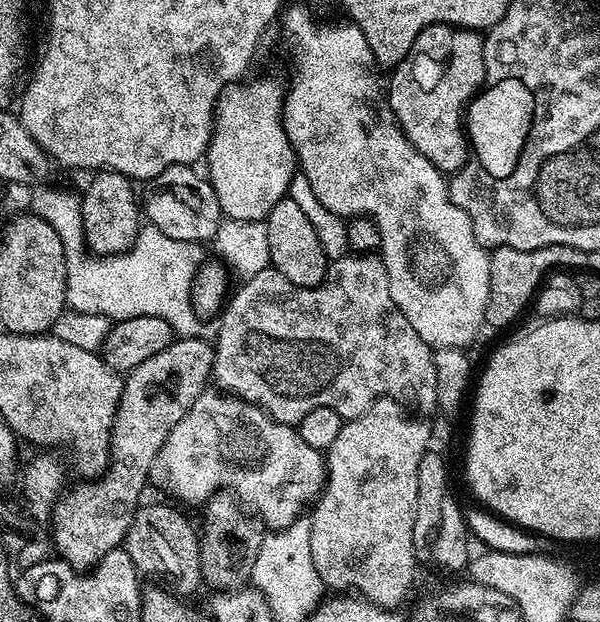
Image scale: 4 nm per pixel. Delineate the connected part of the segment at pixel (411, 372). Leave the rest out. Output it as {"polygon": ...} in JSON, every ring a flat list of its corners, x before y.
{"polygon":[[364,253,362,255,346,255,332,260,327,267,327,278,324,279,317,287,297,287,293,283,289,283,289,279,285,279,285,275,281,275,276,269,270,267,266,269,258,269,252,277,246,278,242,282,243,285,239,290,234,290,233,296,226,302,226,305,221,311,221,316,218,318,219,321,219,334,213,337,213,344,215,347,215,368,213,370,213,381,220,390,226,391,233,397,239,397,243,401,248,401,254,405,261,405,266,413,271,416,274,421,280,421,282,425,293,425,298,426,301,419,305,419,305,415,309,415,309,411,313,411,313,407,333,407,333,411,337,411,337,415,341,415,344,419,350,419,352,417,360,417,362,413,368,409,374,401,379,397,391,397,395,401,399,402,400,405,406,407,412,414,415,415,427,415,423,413,436,412,439,409,437,403,437,367,435,366,435,355,431,346,425,343,425,339,421,339,421,335,417,335,417,331,413,331,413,327,409,323,409,319,405,319,405,315,401,315,401,311,397,307,397,303,393,303,393,295,389,295,389,275,387,274,387,268,383,262,382,256,374,253]]}

